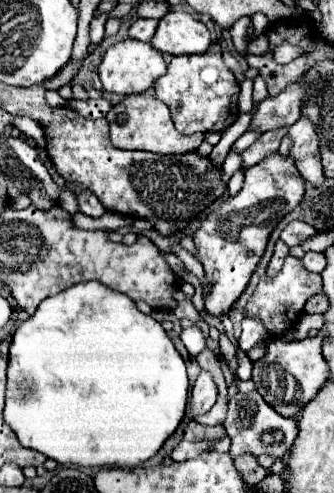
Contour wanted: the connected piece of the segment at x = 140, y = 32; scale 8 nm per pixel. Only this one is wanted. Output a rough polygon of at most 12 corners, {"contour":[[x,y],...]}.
{"contour":[[138,18],[128,38],[150,42],[158,20]]}

